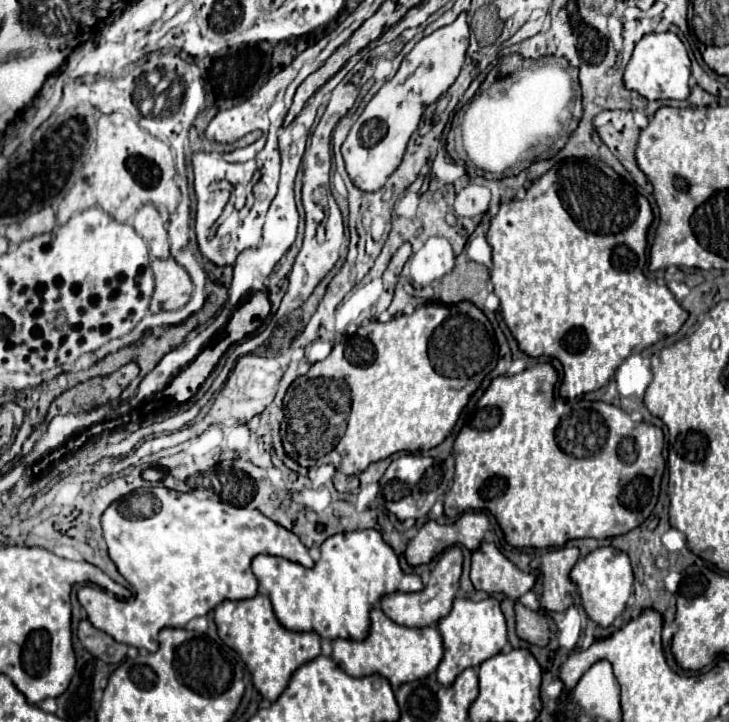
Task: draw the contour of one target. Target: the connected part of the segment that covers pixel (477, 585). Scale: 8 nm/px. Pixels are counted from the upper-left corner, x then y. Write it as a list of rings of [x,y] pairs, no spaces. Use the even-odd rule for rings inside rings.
[[[481,542],[471,556],[471,582],[475,590],[487,594],[501,592],[507,598],[517,600],[533,588],[535,576],[523,574],[493,542]]]

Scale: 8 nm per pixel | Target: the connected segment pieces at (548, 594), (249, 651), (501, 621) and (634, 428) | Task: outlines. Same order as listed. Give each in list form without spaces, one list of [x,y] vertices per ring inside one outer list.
[[[577,548],[551,550],[541,556],[543,594],[541,608],[547,612],[565,612],[577,598],[575,584],[569,582],[569,570],[579,560]]]
[[[261,594],[249,600],[221,602],[215,608],[215,624],[219,638],[243,658],[251,670],[255,688],[269,702],[273,702],[273,698],[285,690],[285,682],[289,682],[289,674],[293,674],[297,666],[303,666],[321,654],[321,638],[315,632],[285,630],[275,618],[269,598]]]
[[[457,598],[453,602],[453,610],[449,612],[449,616],[439,620],[437,628],[443,636],[443,648],[445,648],[445,656],[437,668],[437,680],[443,686],[449,686],[449,682],[453,682],[453,678],[457,678],[461,670],[477,668],[481,666],[481,662],[493,658],[493,654],[501,654],[507,644],[505,618],[495,598],[485,598],[481,602]]]
[[[535,364],[521,374],[491,380],[477,400],[473,420],[461,428],[453,442],[451,454],[455,458],[455,478],[443,500],[447,518],[453,520],[465,510],[489,510],[499,522],[505,540],[517,548],[561,548],[575,538],[619,536],[649,518],[657,504],[659,484],[665,472],[661,428],[645,422],[637,424],[625,410],[601,402],[599,420],[591,420],[591,428],[577,430],[577,424],[581,422],[567,420],[569,404],[553,396],[555,382],[557,372],[551,364]]]

